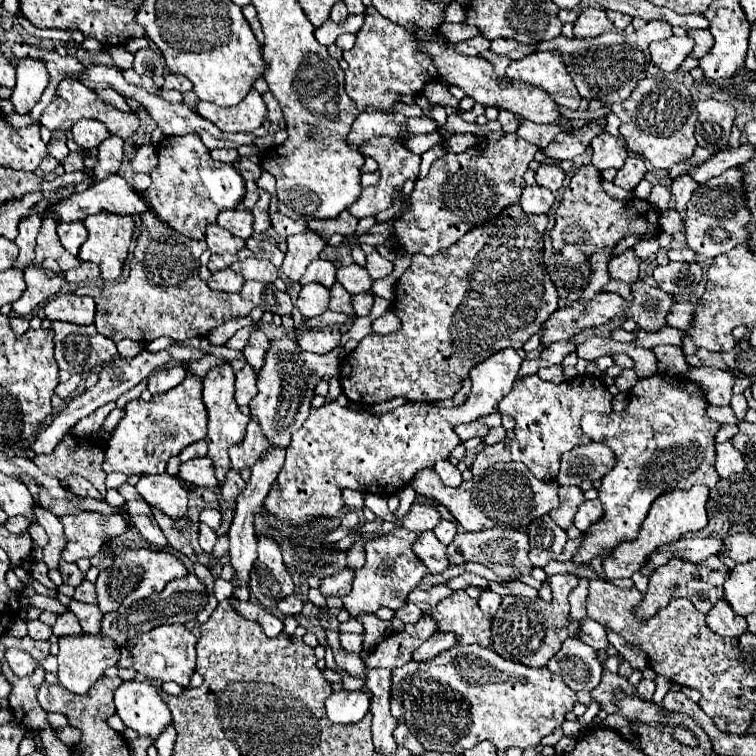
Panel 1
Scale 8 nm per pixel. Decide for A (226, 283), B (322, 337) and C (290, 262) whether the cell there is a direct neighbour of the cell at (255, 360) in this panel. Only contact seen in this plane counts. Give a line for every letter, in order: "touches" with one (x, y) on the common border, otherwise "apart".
A: apart
B: apart
C: apart

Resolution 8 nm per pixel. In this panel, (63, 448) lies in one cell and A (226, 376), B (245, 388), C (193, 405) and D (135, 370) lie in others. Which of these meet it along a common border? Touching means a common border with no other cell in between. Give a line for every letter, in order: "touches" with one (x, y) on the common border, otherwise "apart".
A: apart
B: apart
C: touches (102, 462)
D: touches (55, 445)

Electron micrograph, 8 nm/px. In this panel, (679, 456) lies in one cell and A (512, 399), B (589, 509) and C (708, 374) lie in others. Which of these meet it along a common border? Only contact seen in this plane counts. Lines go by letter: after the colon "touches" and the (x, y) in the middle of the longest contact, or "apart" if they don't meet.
A: touches (581, 417)
B: touches (600, 513)
C: touches (699, 386)

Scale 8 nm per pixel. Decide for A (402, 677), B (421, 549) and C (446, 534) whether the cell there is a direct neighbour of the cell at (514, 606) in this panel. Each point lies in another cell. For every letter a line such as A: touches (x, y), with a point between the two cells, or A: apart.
A: touches (515, 661)
B: apart
C: apart

